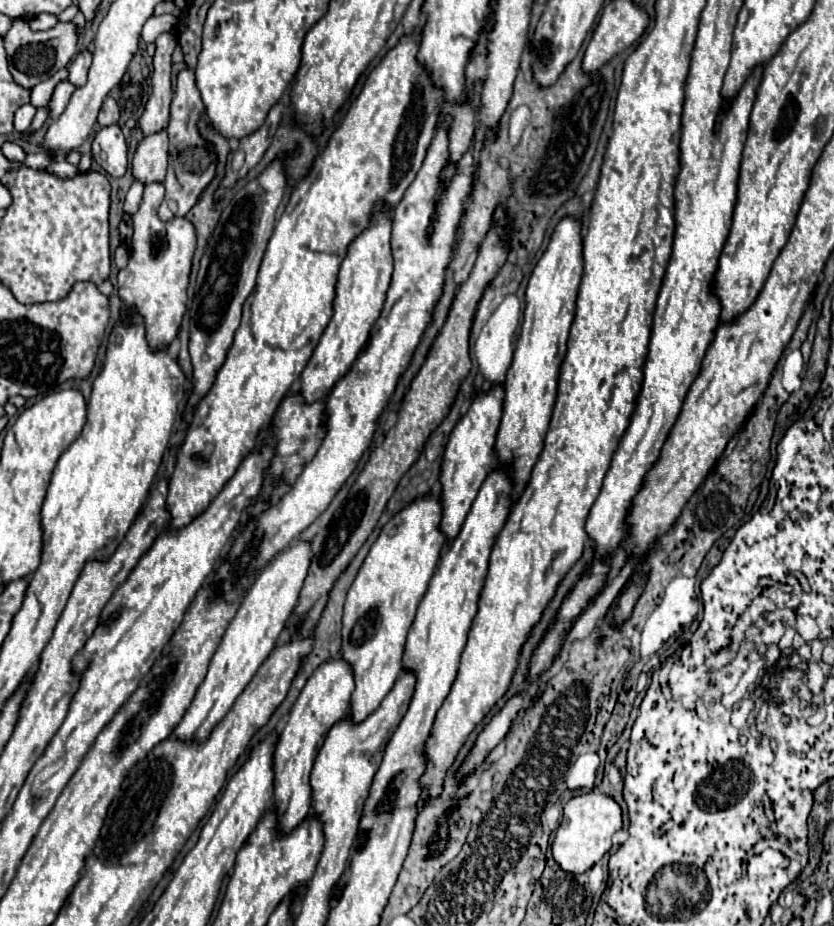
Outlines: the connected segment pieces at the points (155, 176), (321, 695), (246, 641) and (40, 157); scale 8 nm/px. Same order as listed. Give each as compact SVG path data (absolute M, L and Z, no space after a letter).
M166 130L148 136L136 148L132 158L132 176L142 184L162 182L168 166L168 140Z
M330 658L314 670L306 686L302 688L296 704L292 706L290 718L284 730L280 732L280 740L274 752L274 800L278 800L278 820L282 820L282 828L294 828L294 824L298 824L298 820L304 820L306 812L310 812L312 808L310 772L318 756L318 748L322 748L322 740L326 738L326 728L330 728L330 724L334 724L334 720L338 720L338 716L342 716L342 712L350 708L352 692L354 692L354 672L350 662L346 662L344 658Z
M296 542L282 554L278 554L266 570L262 570L252 586L246 590L246 596L242 598L236 616L228 624L220 646L216 648L214 656L210 658L210 666L206 672L206 678L196 690L196 696L188 710L184 712L180 724L174 728L172 738L180 742L204 742L218 720L226 716L226 712L232 708L234 700L242 694L246 684L252 680L254 672L260 668L260 664L268 658L272 652L280 632L284 630L294 604L298 602L298 592L304 584L304 578L308 574L310 566L310 544L308 542Z
M36 152L36 154L28 154L22 164L32 170L46 170L52 164L52 158L46 152Z

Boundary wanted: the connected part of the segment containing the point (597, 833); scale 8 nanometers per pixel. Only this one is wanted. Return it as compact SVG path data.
M600 790L574 796L564 806L564 818L552 842L552 858L564 872L582 874L590 870L612 846L612 836L622 828L620 806Z

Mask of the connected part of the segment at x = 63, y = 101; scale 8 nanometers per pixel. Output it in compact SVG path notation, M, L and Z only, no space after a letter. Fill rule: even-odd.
M62 80L62 82L56 84L56 88L54 88L54 92L52 92L52 98L50 98L50 102L48 102L48 116L50 116L52 120L56 120L56 118L64 112L66 104L68 104L72 92L74 92L74 88L76 88L76 86L70 84L68 80Z

